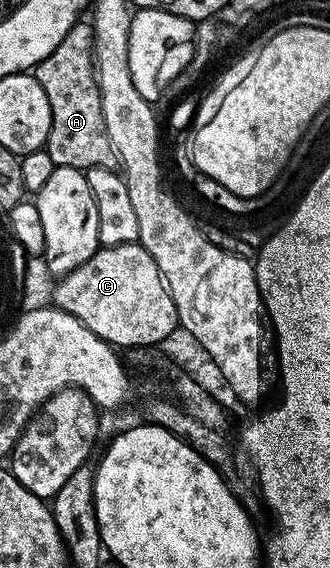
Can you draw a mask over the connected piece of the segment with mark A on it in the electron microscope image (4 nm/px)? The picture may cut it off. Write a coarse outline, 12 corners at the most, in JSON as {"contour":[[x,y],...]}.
{"contour":[[79,21],[32,72],[48,93],[55,167],[119,166]]}

